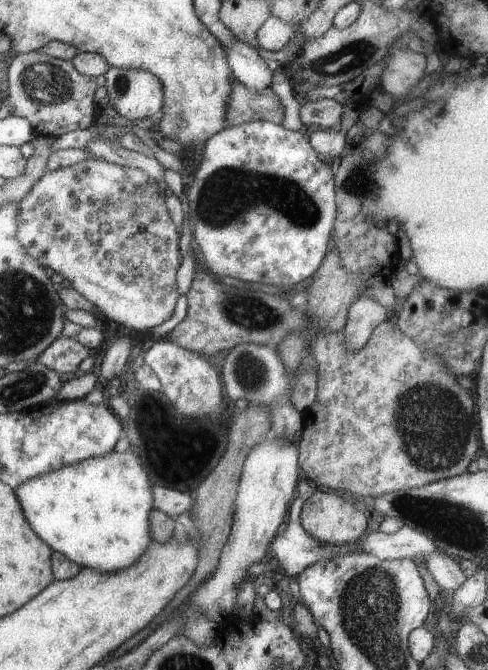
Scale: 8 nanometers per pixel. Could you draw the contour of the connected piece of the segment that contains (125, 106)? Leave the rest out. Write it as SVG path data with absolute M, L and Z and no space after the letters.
M109 67L104 72L108 103L129 123L155 115L162 108L162 84L145 71Z

